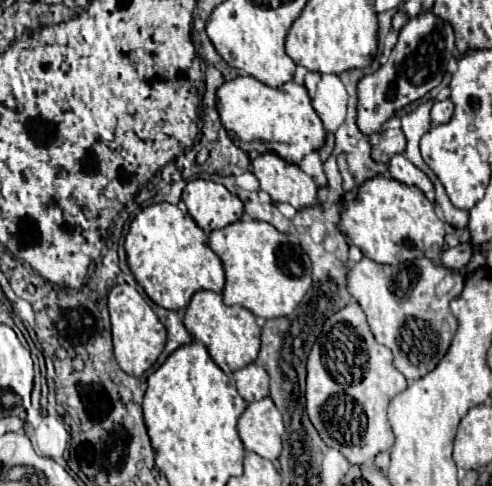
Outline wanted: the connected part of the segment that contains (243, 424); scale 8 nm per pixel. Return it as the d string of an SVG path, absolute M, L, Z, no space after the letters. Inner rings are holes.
M267 396L263 400L251 402L237 422L239 436L243 440L245 450L255 452L271 462L275 462L281 454L281 434L283 434L283 418L275 408L273 400Z

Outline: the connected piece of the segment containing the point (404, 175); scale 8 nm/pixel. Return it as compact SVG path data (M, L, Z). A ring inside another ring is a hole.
M395 154L391 160L389 160L389 174L399 180L399 182L405 182L405 184L411 184L411 186L417 186L421 188L425 194L433 190L433 182L429 180L429 176L425 172L421 172L411 160L407 160L403 154Z

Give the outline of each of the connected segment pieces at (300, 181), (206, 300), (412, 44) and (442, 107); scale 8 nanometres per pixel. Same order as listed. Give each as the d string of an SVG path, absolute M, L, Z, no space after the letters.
M277 152L257 154L251 160L251 172L257 176L257 180L261 184L261 190L267 192L273 198L273 202L287 202L293 208L301 210L305 206L313 206L313 202L317 198L317 184L315 184L315 180L311 176L307 176L297 164L283 160Z
M199 290L193 294L191 302L187 304L183 324L193 340L207 346L215 364L225 372L233 374L235 370L255 362L259 346L261 346L261 328L255 322L255 316L243 306L225 306L221 294L211 290Z
M421 12L415 18L409 18L409 22L401 28L399 40L387 62L373 74L359 80L359 130L363 134L379 132L383 124L393 118L395 110L401 110L409 102L439 86L451 56L455 56L455 36L449 22L437 18L433 12Z
M443 100L443 102L435 102L431 108L431 124L439 126L449 122L453 116L453 102L451 100Z

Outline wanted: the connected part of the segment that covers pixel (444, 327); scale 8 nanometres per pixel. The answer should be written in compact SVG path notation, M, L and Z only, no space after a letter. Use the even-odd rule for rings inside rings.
M363 258L361 262L353 264L349 270L349 276L347 276L349 294L355 296L355 300L361 304L377 342L391 348L391 352L395 356L395 368L407 380L417 380L417 378L425 376L445 356L445 350L449 348L449 342L457 330L457 318L449 310L449 300L461 292L461 286L463 286L463 278L459 274L449 272L447 268L435 264L429 258L419 258L419 276L409 276L401 266L385 266L385 264L373 262L369 258ZM445 276L453 276L455 284L453 284L453 288L447 290L445 296L437 296L437 292L435 292L437 284L441 284L445 280Z

